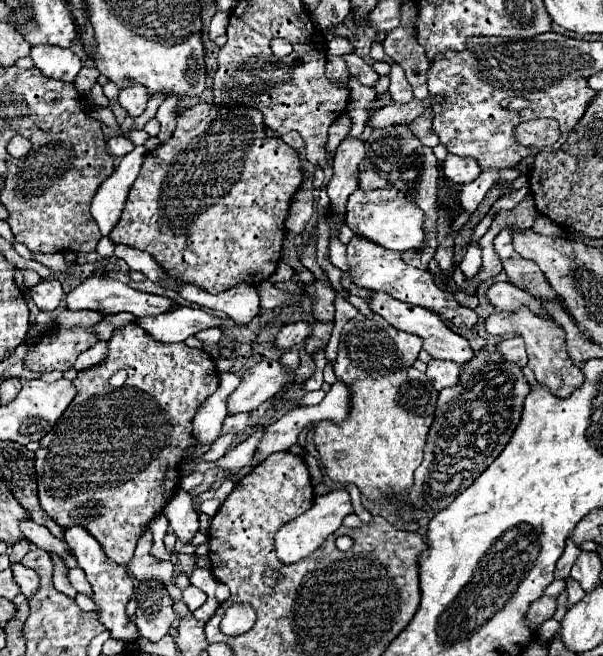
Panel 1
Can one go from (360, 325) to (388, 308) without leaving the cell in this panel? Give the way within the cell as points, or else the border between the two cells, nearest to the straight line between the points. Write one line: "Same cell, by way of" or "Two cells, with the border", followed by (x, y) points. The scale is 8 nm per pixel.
Two cells, with the border (372, 313), (384, 318), (393, 328), (422, 338), (424, 340), (423, 349)

